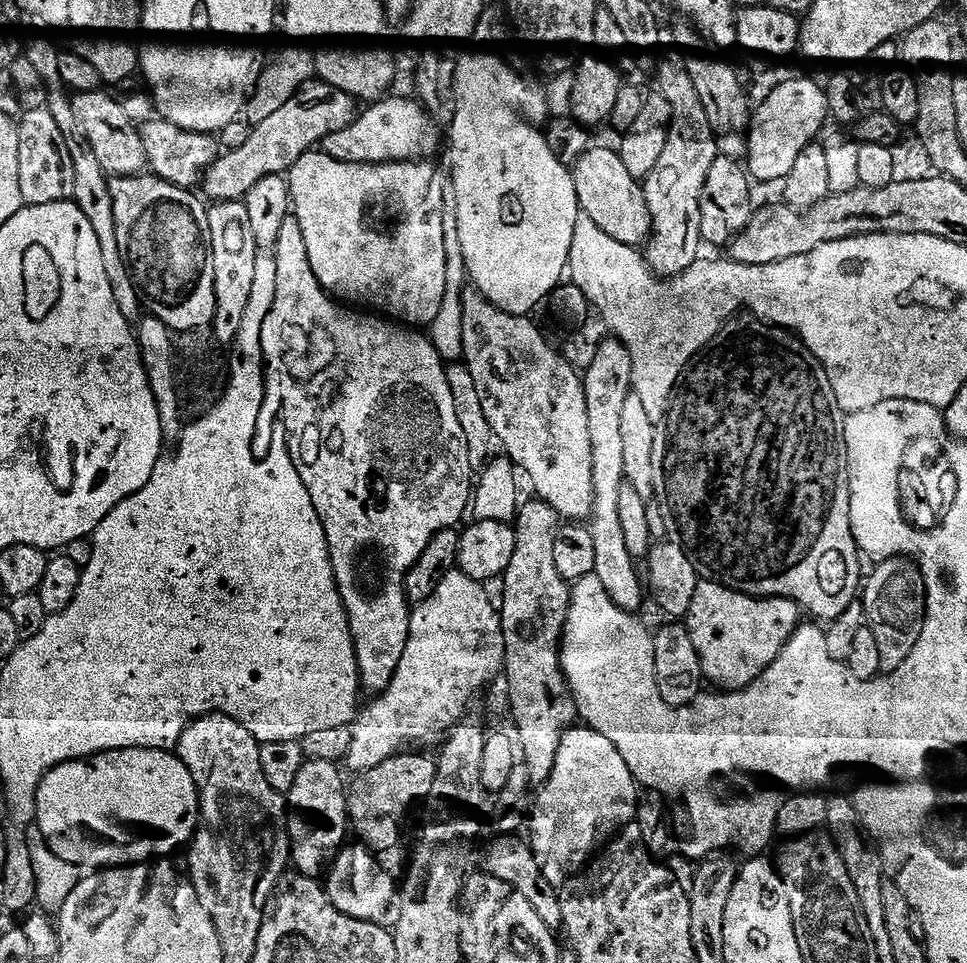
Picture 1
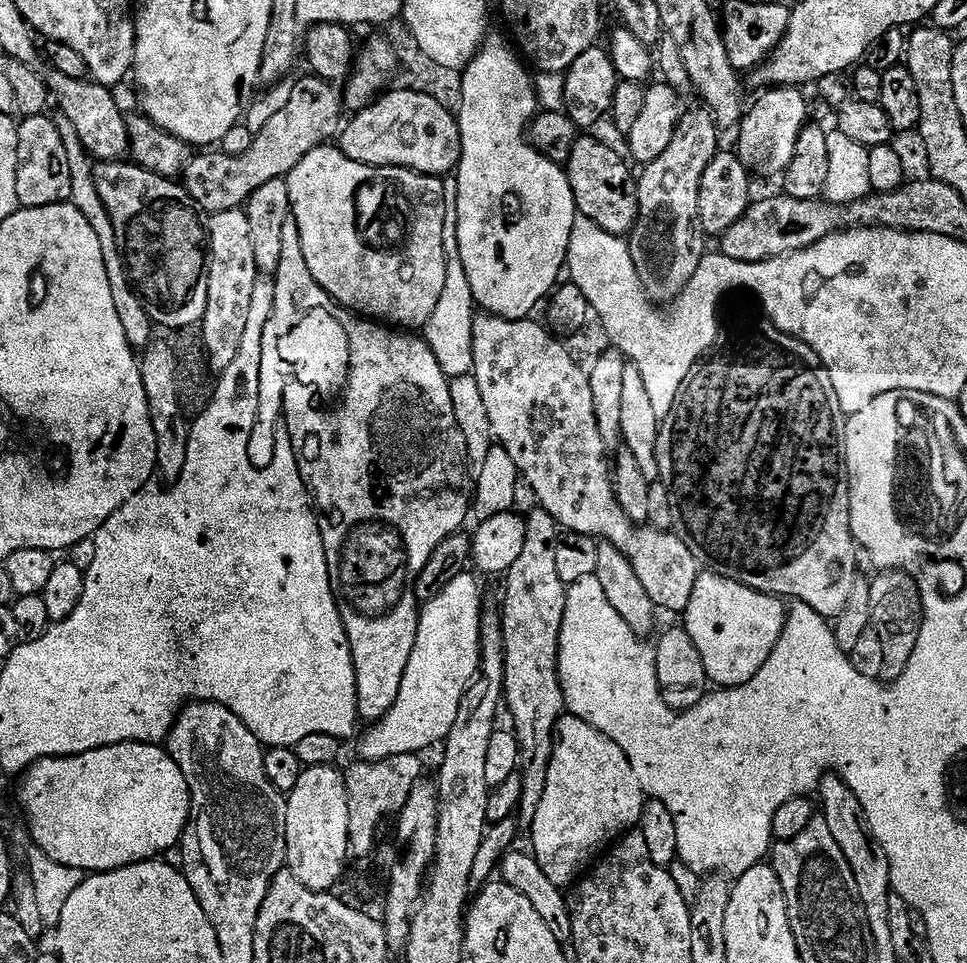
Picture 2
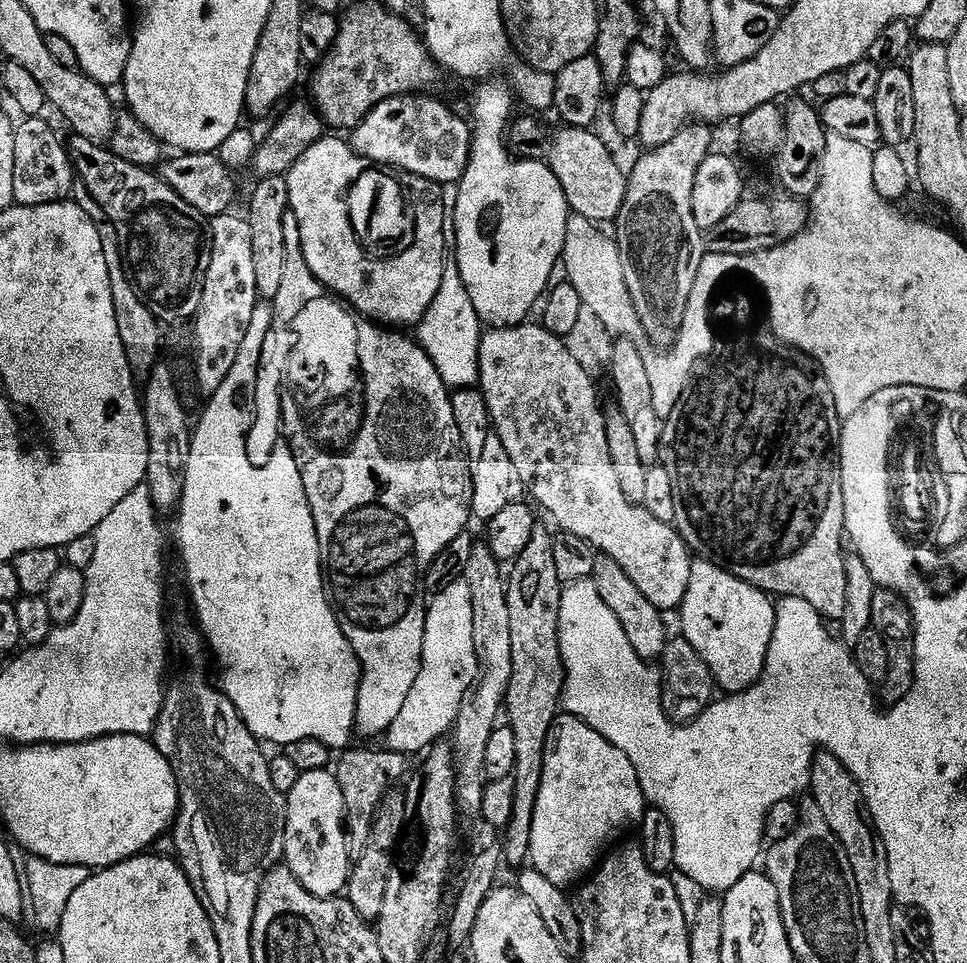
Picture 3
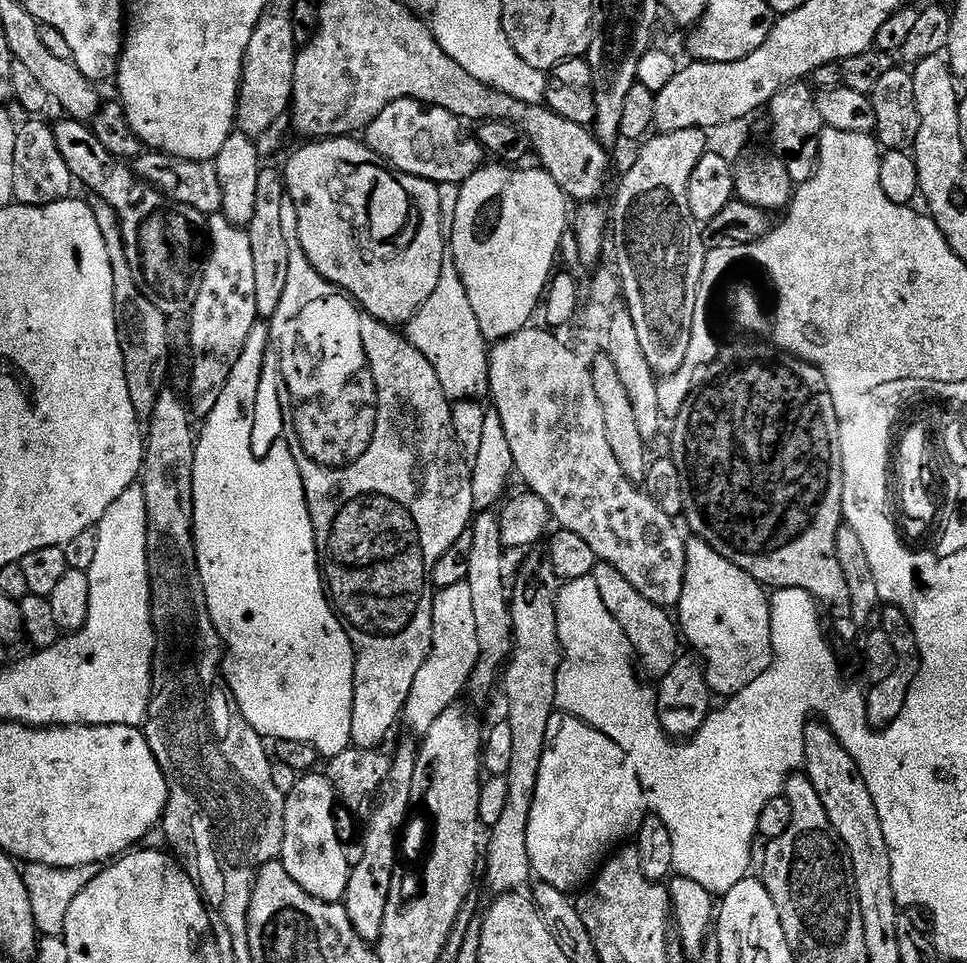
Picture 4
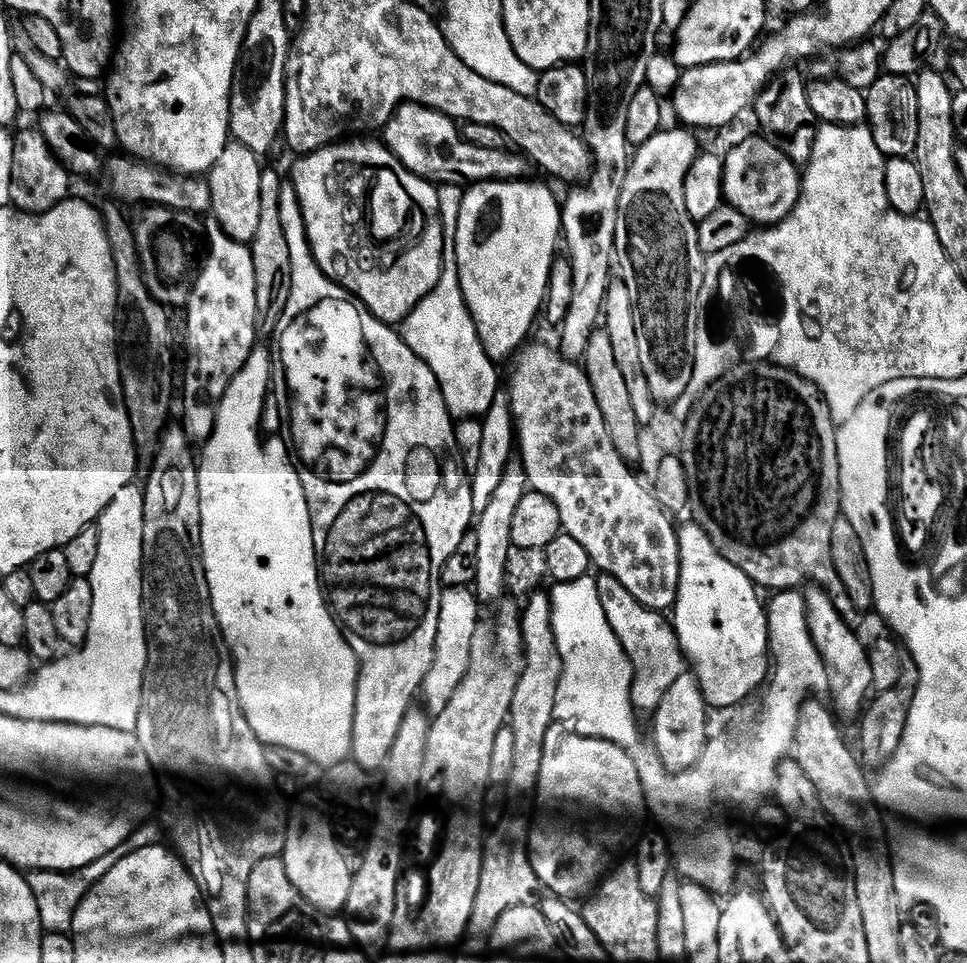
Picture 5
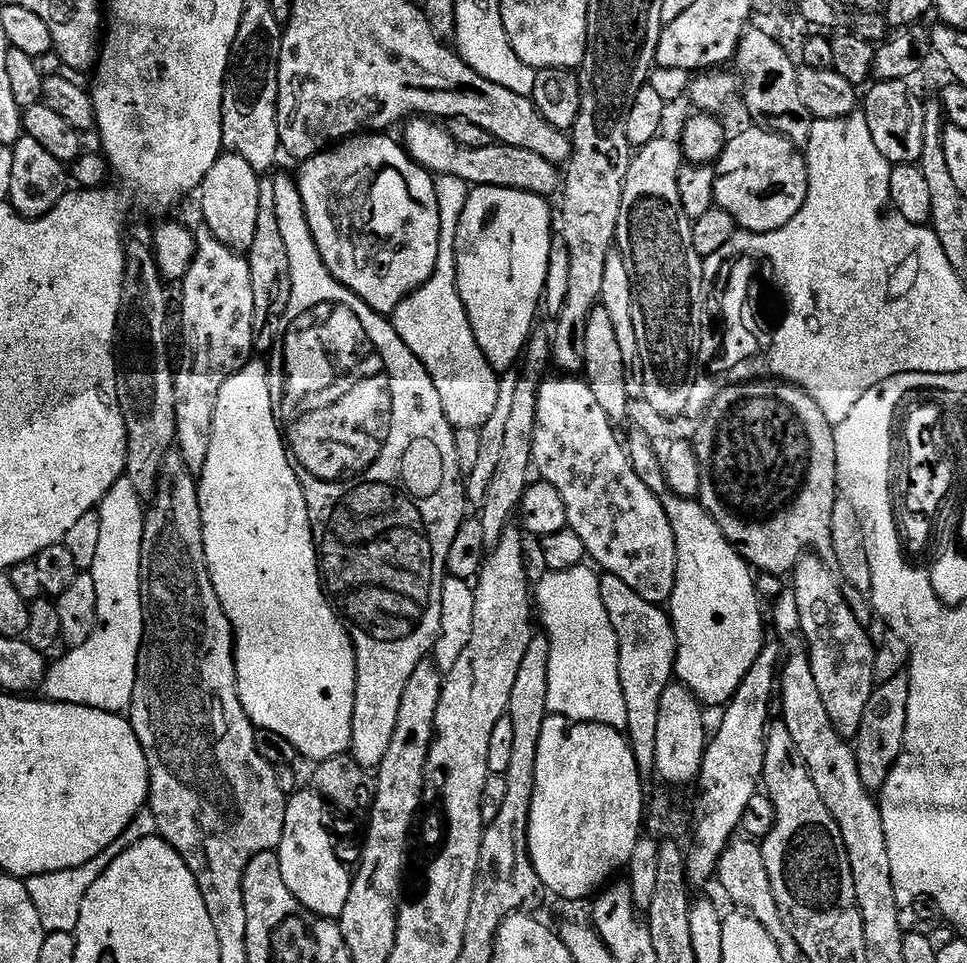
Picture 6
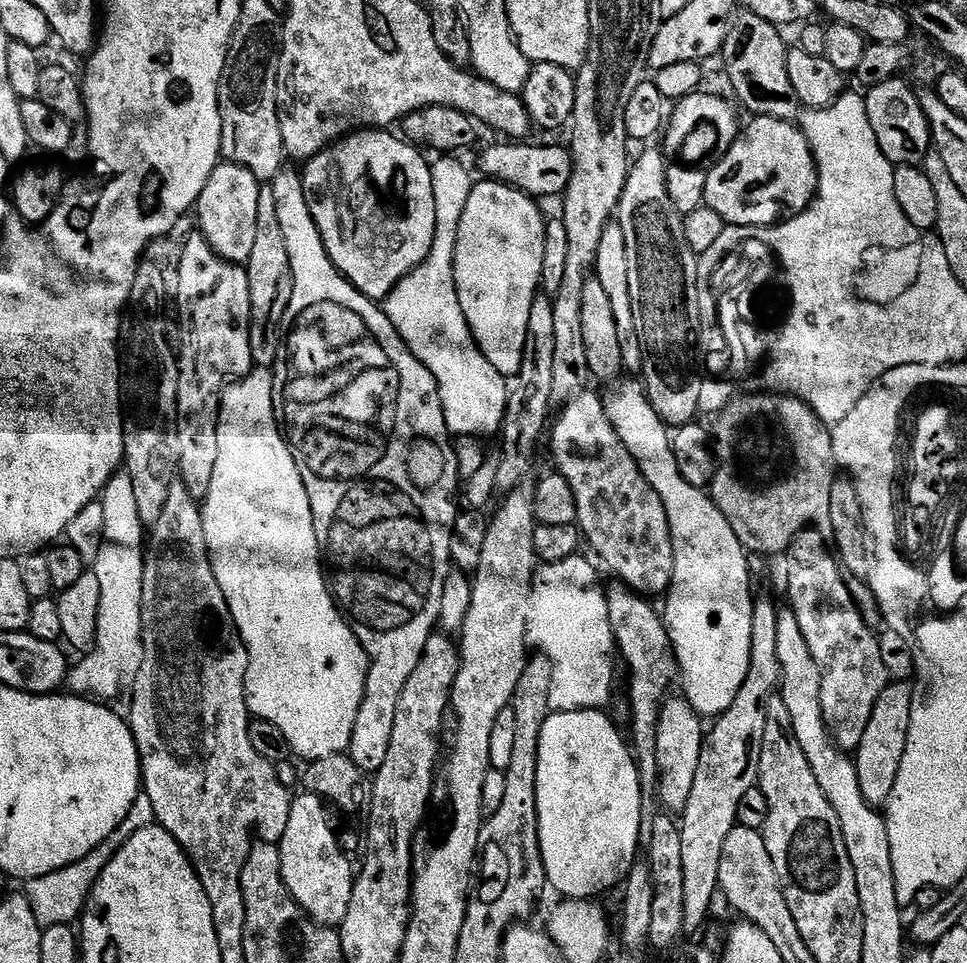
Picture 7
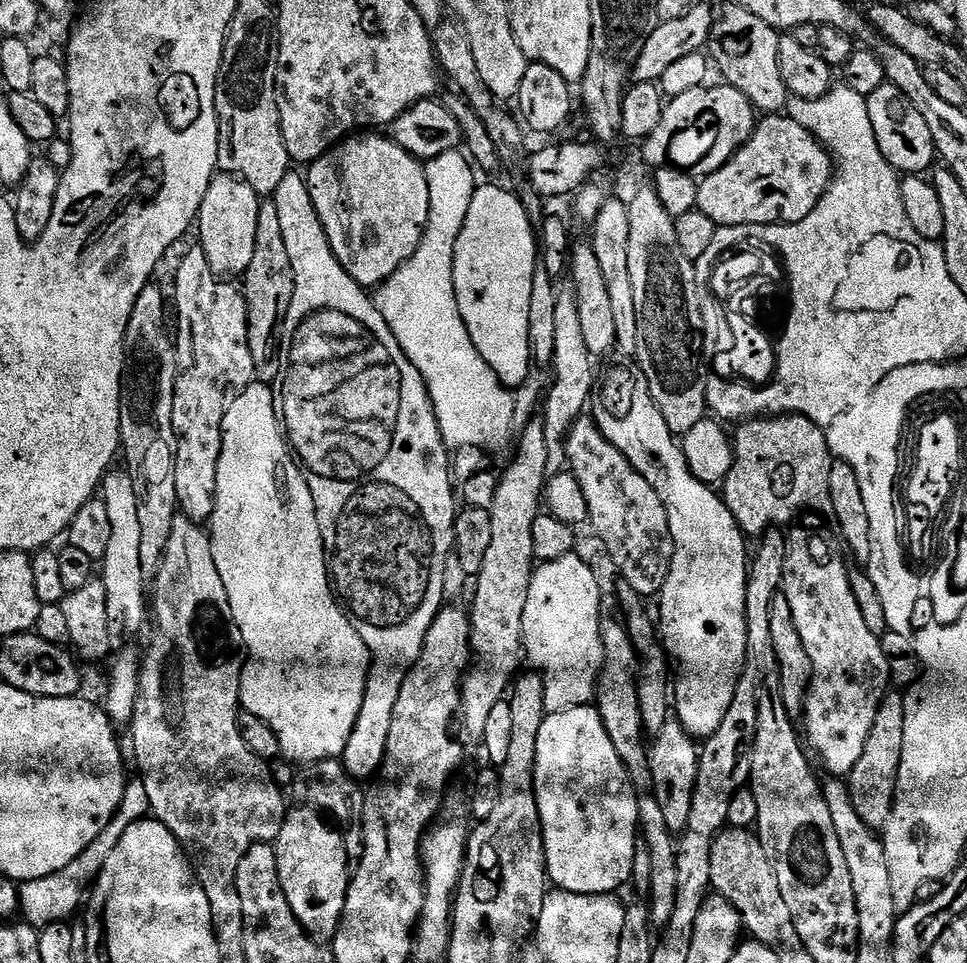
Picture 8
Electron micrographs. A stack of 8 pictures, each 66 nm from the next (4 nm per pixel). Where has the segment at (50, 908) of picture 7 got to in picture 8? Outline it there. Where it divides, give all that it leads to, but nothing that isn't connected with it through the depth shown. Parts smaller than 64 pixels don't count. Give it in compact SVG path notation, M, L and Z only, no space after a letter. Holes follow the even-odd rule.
M139 778L129 779L124 785L124 801L120 803L120 808L106 826L106 830L102 830L102 834L98 834L98 838L94 838L94 842L90 842L90 846L86 846L86 850L82 850L82 854L78 854L78 858L74 858L74 862L70 862L70 866L62 866L62 870L58 870L54 874L46 874L46 878L26 880L19 885L19 915L22 917L23 923L31 924L33 928L39 930L51 924L63 924L71 921L73 919L71 916L79 908L81 911L90 889L100 876L102 866L106 866L106 858L110 858L114 846L118 846L118 842L122 842L122 834L126 834L126 830L134 822L145 819L149 812L150 798L146 798L146 786Z

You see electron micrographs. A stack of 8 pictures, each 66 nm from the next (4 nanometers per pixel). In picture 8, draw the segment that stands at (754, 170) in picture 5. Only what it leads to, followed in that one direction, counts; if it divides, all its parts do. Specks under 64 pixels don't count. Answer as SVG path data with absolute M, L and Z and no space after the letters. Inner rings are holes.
M768 114L757 123L749 140L716 172L699 181L696 207L717 226L734 228L738 224L796 224L806 218L824 197L834 175L834 160L821 141L787 114Z

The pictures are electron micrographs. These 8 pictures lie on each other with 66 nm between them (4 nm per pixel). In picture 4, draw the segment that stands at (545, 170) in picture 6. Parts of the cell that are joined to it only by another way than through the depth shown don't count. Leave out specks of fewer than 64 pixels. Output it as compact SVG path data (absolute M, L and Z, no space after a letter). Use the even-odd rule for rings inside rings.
M399 100L390 102L390 106L370 122L362 140L375 156L380 156L385 164L399 172L430 180L437 186L461 185L486 163L480 141L471 135L464 136L463 127L460 117L451 116L446 110L419 104L416 100Z

